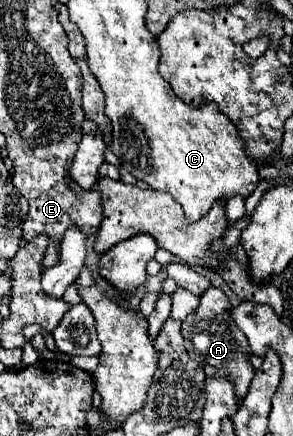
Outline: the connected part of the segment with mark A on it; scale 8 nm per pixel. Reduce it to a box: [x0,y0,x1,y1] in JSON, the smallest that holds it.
[181,286,255,402]

